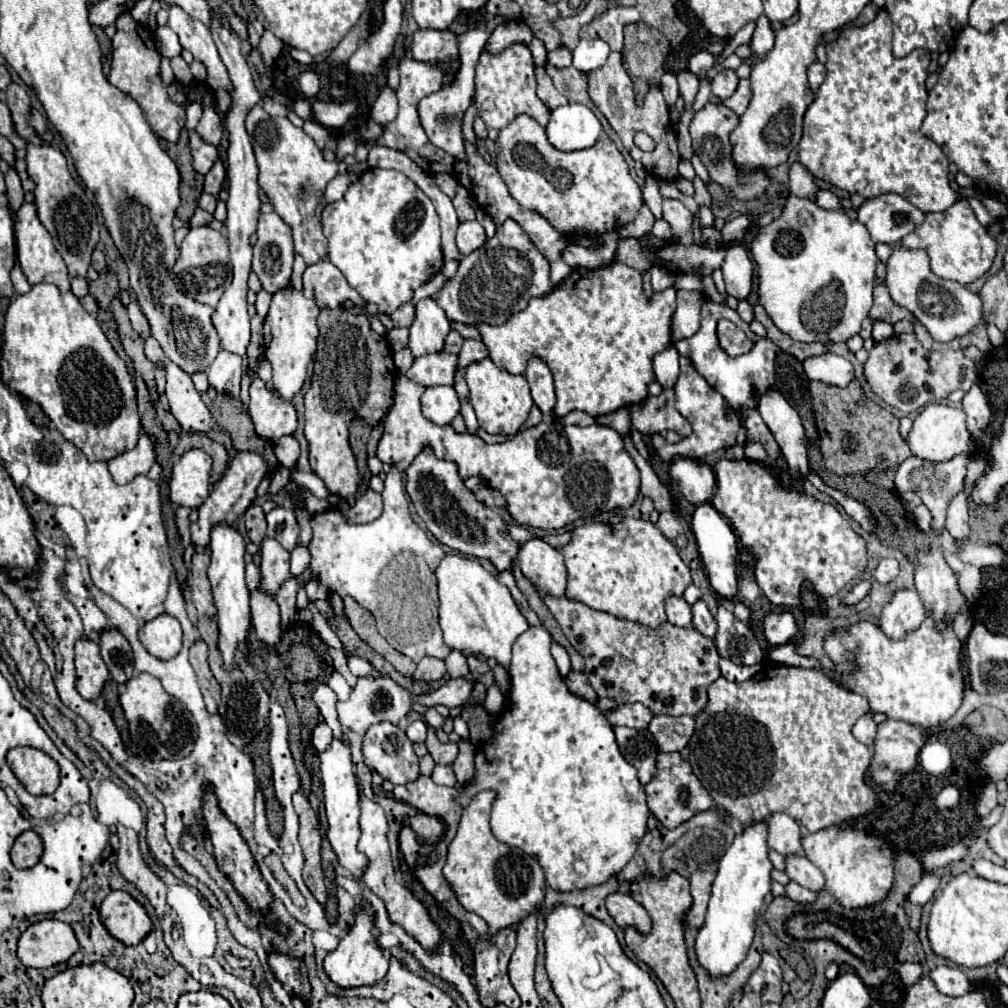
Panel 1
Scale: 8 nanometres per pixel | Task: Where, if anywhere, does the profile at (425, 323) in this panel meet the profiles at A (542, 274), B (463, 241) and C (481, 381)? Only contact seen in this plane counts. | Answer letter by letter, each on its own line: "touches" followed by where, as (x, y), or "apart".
A: touches (443, 310)
B: apart
C: apart

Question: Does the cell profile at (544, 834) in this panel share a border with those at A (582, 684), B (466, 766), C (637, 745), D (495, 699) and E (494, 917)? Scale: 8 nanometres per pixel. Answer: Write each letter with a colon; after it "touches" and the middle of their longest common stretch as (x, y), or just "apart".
A: touches (576, 694)
B: touches (475, 769)
C: touches (625, 758)
D: touches (505, 705)
E: touches (501, 839)

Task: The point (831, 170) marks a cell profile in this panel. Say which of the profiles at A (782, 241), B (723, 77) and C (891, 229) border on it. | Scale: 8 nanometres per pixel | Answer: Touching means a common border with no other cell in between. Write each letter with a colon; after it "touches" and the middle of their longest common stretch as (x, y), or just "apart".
A: apart
B: apart
C: touches (902, 197)

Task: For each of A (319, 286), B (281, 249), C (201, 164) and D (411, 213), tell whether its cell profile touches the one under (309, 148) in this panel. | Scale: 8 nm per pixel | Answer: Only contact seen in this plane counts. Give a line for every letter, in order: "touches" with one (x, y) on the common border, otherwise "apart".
A: touches (317, 261)
B: touches (289, 226)
C: apart
D: touches (323, 233)

